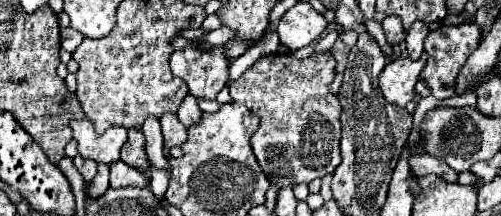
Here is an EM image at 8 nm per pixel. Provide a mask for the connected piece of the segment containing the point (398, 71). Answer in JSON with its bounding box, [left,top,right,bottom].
[378,55,426,107]

